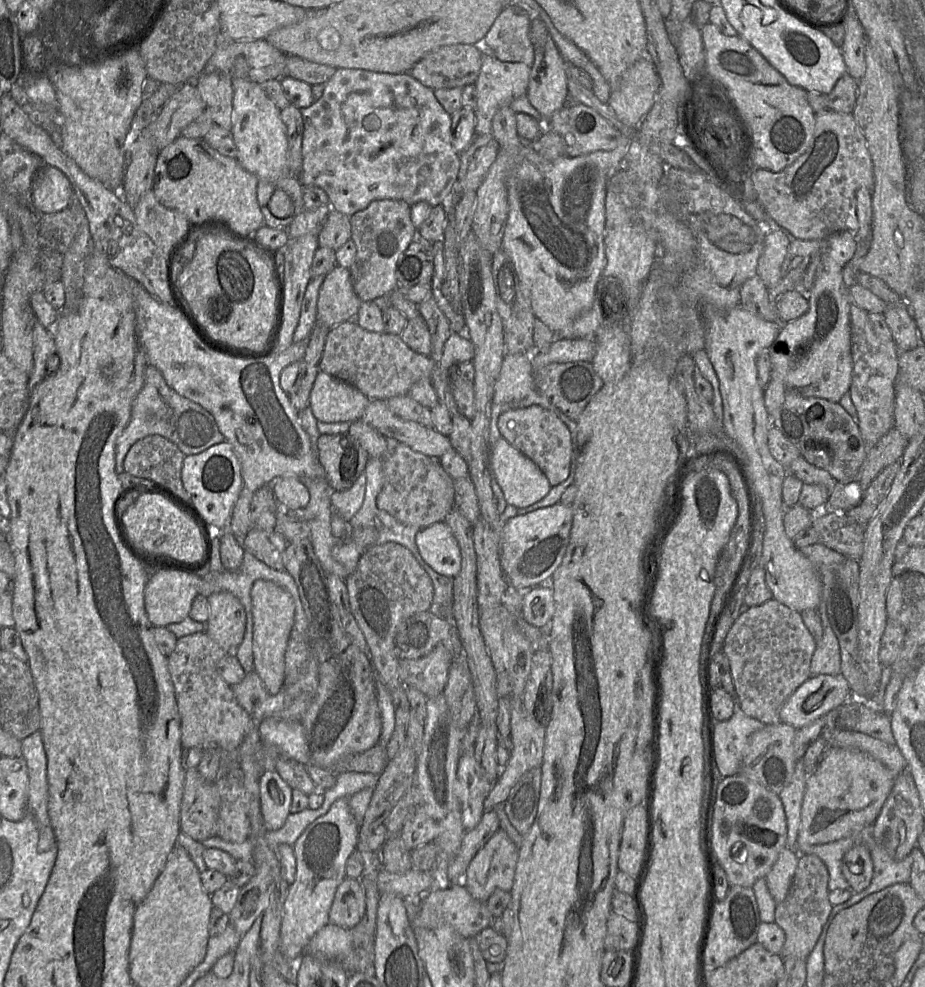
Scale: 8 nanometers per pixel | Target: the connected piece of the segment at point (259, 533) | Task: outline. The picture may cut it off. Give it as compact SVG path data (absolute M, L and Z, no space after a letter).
M252 526L241 544L244 552L250 553L269 567L283 570L283 554L287 540L278 531L266 531Z

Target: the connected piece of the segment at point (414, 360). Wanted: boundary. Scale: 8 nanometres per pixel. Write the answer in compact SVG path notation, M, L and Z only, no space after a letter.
M346 321L343 323L340 323L333 328L331 328L327 334L327 337L325 339L323 354L319 363L319 370L321 370L324 373L327 373L339 380L342 380L355 388L357 388L359 391L361 391L367 398L370 400L387 400L389 398L405 395L408 393L409 389L418 381L422 379L431 379L432 373L437 365L437 361L434 360L431 356L425 356L418 354L414 351L412 351L402 340L401 336L388 334L388 333L375 333L370 332L362 327L360 327L355 321Z

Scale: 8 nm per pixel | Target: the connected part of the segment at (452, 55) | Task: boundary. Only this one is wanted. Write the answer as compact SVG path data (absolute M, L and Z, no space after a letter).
M474 44L442 46L425 54L409 71L423 85L435 90L475 83L481 52Z

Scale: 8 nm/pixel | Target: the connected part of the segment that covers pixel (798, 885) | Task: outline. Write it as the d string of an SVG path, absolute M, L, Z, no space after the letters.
M799 854L798 865L789 892L775 910L775 923L785 933L785 943L780 952L783 959L798 957L807 960L816 945L833 907L828 899L828 880L827 867L818 856Z

